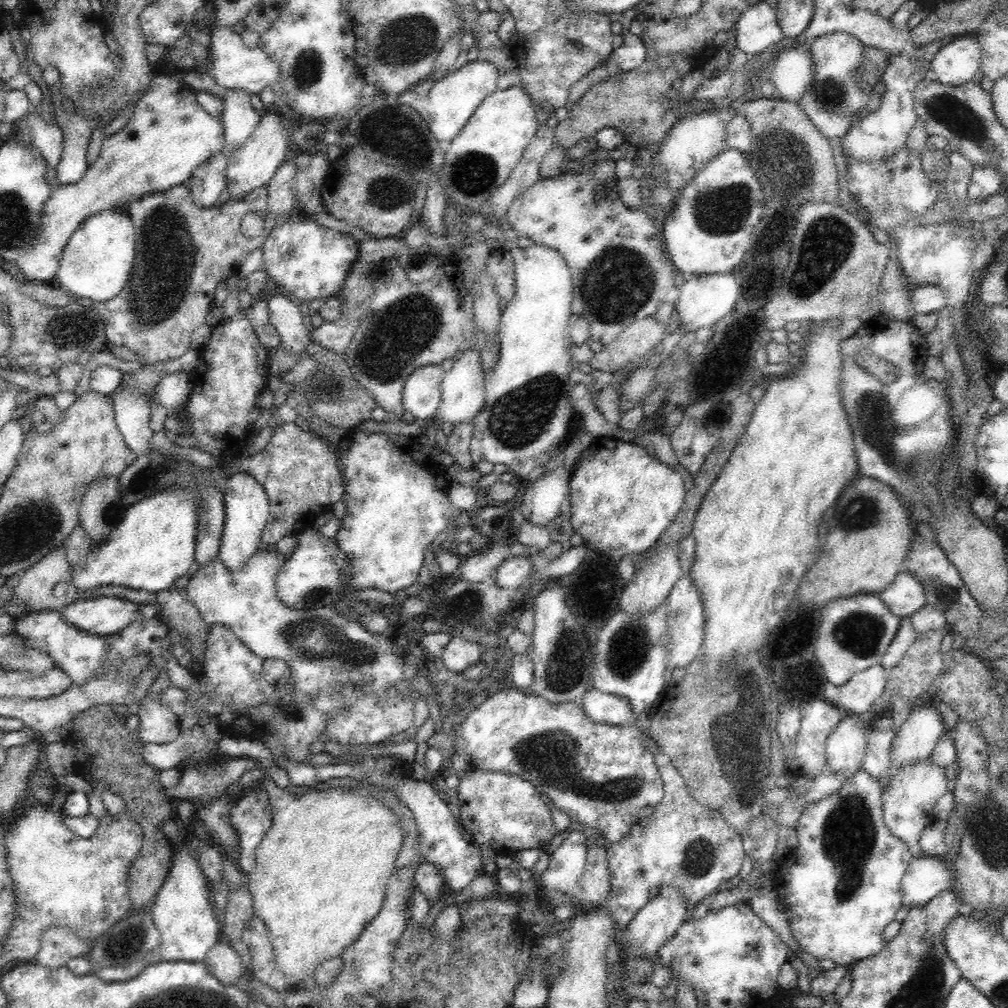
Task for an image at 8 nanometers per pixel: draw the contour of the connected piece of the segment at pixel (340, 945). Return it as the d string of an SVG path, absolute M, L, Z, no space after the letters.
M270 776L264 778L264 788L272 807L271 827L266 836L255 850L255 867L250 875L245 877L249 883L249 891L253 898L253 913L266 925L275 964L282 970L287 987L290 991L303 990L307 979L313 978L320 962L330 960L335 956L341 956L346 947L349 947L364 930L365 926L378 914L385 899L386 887L390 876L396 869L395 860L404 840L404 831L398 823L398 817L378 801L372 795L362 795L356 792L344 791L344 789L322 789L319 791L307 791L301 796L291 795L286 789L280 788Z

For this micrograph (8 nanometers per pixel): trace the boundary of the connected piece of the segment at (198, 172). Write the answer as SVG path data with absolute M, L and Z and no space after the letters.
M220 151L198 164L192 176L184 183L191 192L192 201L205 210L214 206L220 192L226 188L227 157Z

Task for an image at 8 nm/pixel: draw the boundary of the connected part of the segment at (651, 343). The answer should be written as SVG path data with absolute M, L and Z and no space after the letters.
M654 315L635 320L627 324L610 344L594 353L589 365L602 372L635 365L640 361L640 356L658 351L667 333L666 324L660 323Z

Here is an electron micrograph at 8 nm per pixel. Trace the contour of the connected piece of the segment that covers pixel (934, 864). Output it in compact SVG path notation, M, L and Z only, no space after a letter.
M913 857L900 884L902 904L925 905L942 890L952 889L952 868L937 857Z

